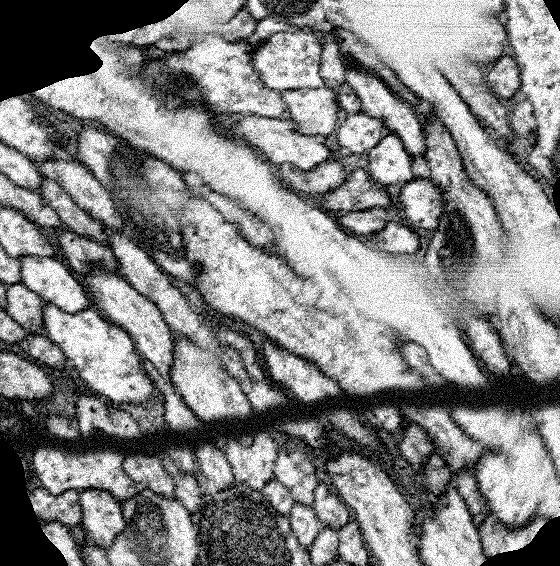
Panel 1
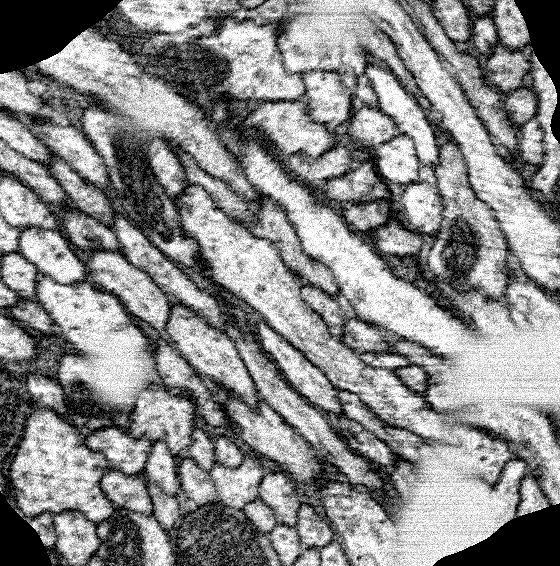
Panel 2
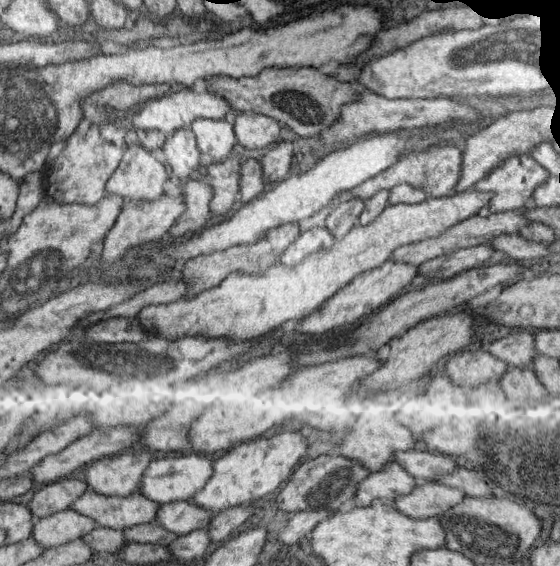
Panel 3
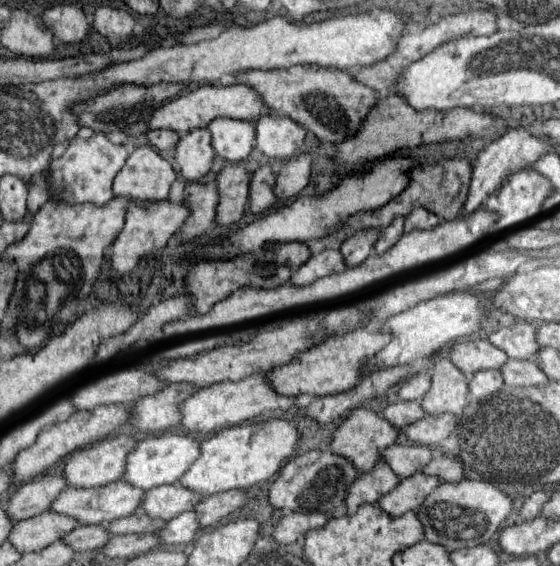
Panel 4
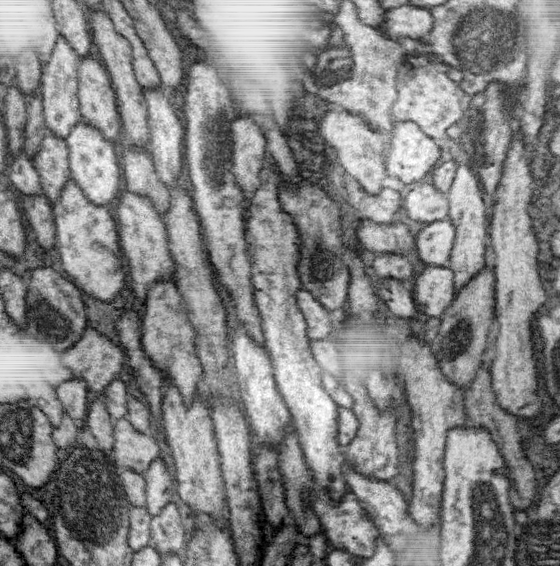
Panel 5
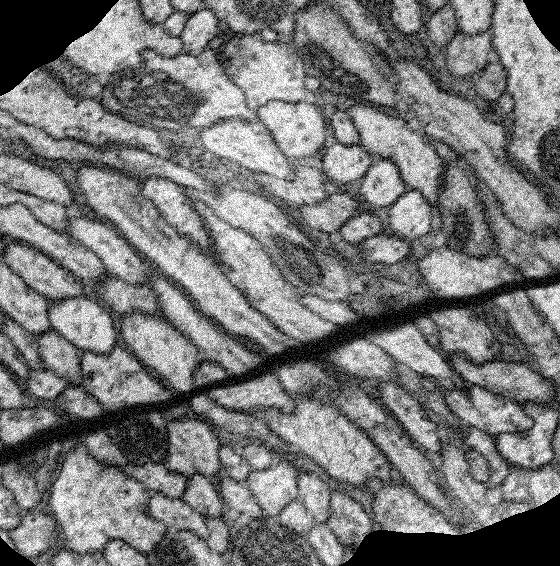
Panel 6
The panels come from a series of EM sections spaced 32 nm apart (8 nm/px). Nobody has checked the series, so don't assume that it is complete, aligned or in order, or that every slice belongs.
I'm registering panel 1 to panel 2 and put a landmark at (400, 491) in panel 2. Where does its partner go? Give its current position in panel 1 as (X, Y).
(415, 469)

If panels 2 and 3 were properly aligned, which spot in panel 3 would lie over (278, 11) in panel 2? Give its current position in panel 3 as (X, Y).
(36, 186)

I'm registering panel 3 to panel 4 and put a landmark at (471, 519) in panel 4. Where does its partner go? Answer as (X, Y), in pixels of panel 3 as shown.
(505, 538)

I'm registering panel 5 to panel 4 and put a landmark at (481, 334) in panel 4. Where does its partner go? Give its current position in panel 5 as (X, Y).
(176, 492)

